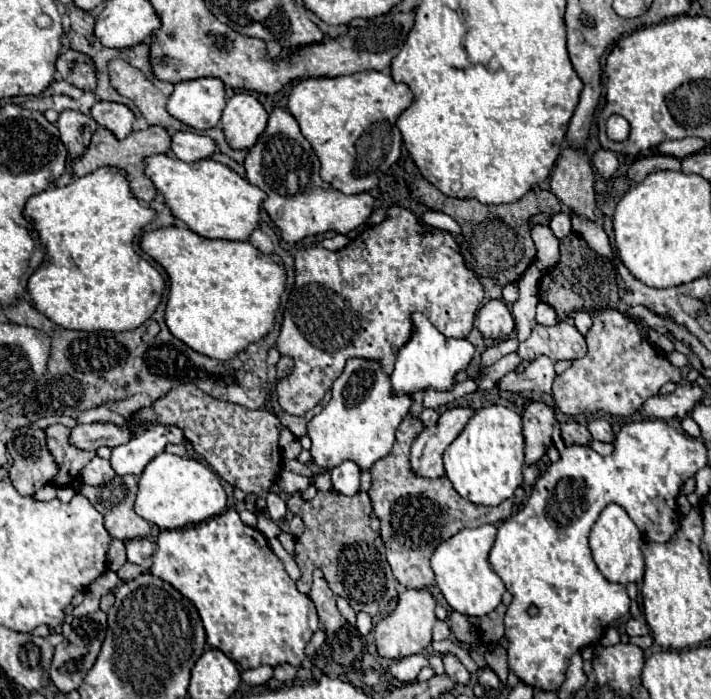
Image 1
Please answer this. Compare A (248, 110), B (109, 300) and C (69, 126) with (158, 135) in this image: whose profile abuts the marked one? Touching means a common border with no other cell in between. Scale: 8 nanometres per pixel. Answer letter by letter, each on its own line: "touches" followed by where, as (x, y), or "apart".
A: apart
B: touches (123, 174)
C: touches (86, 148)

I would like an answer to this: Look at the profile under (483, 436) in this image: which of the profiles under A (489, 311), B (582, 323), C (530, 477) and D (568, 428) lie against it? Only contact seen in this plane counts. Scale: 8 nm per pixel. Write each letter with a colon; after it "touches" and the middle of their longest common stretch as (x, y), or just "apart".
A: apart
B: apart
C: touches (522, 473)
D: apart

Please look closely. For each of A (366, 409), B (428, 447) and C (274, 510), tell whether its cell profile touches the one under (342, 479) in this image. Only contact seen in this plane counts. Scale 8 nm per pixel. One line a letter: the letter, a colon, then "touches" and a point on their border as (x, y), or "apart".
A: touches (346, 460)
B: apart
C: apart

